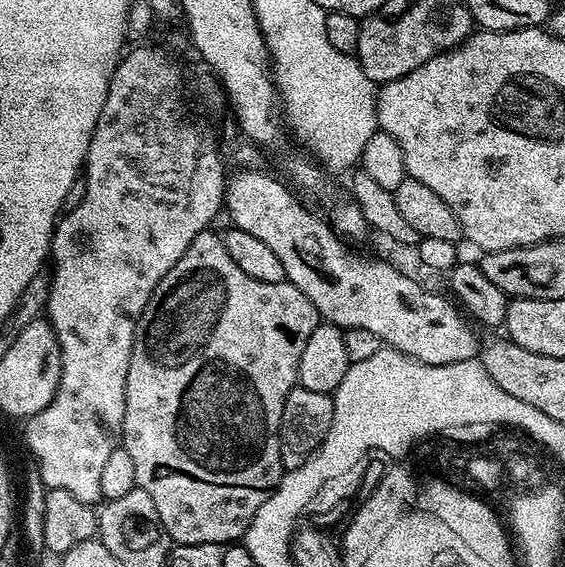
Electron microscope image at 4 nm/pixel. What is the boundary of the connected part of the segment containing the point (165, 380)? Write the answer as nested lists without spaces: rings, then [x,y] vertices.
[[[208,228],[201,231],[195,237],[193,244],[189,244],[185,256],[181,256],[181,260],[177,260],[177,264],[173,264],[173,268],[169,268],[169,272],[157,284],[153,296],[149,296],[149,304],[145,304],[145,308],[139,317],[139,323],[135,325],[133,352],[129,356],[129,376],[125,380],[125,416],[123,417],[121,449],[129,452],[129,456],[133,459],[133,465],[135,471],[137,471],[135,485],[138,489],[149,492],[149,497],[152,498],[153,504],[157,507],[157,513],[161,515],[161,524],[165,524],[165,532],[175,546],[196,546],[197,544],[217,544],[218,546],[223,546],[228,544],[227,542],[238,543],[243,535],[246,534],[253,516],[257,516],[257,508],[261,508],[261,504],[265,504],[265,500],[269,500],[271,493],[279,487],[279,482],[285,473],[283,461],[281,460],[281,444],[279,443],[281,408],[285,408],[285,396],[289,396],[289,392],[299,381],[301,352],[305,352],[305,343],[308,342],[309,336],[313,336],[313,328],[317,328],[321,321],[317,308],[309,300],[309,296],[305,296],[305,292],[301,292],[301,288],[297,288],[292,282],[285,281],[278,282],[277,284],[265,284],[265,280],[253,280],[253,276],[245,276],[245,272],[241,272],[241,268],[237,268],[237,263],[234,262],[233,256],[229,256],[229,252],[225,252],[225,244],[222,237],[218,233],[214,234],[213,231],[214,229]]]

